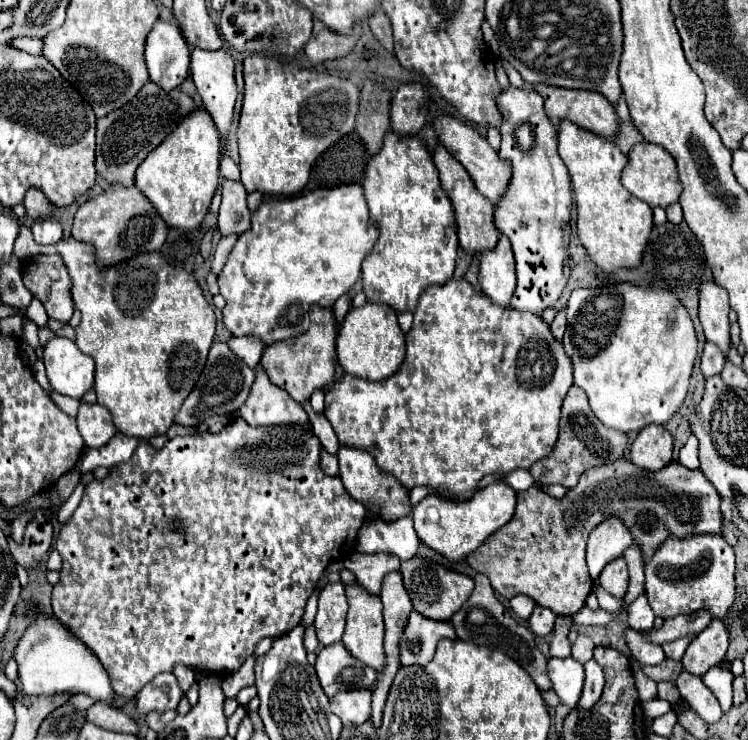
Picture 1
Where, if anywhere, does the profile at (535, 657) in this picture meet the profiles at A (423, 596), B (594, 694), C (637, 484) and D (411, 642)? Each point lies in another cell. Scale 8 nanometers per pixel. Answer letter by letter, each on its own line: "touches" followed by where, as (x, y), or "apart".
A: touches (465, 601)
B: apart
C: touches (489, 582)
D: touches (453, 628)

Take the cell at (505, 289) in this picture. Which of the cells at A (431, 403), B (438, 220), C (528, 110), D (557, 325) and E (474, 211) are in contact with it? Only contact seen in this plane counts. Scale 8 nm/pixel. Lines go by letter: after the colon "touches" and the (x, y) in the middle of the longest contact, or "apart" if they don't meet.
A: touches (494, 301)
B: apart
C: touches (515, 264)
D: apart
E: touches (491, 247)

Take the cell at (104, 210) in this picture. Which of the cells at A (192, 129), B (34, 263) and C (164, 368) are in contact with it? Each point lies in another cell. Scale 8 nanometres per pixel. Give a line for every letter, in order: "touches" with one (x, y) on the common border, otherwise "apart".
A: touches (152, 205)
B: apart
C: touches (115, 263)

